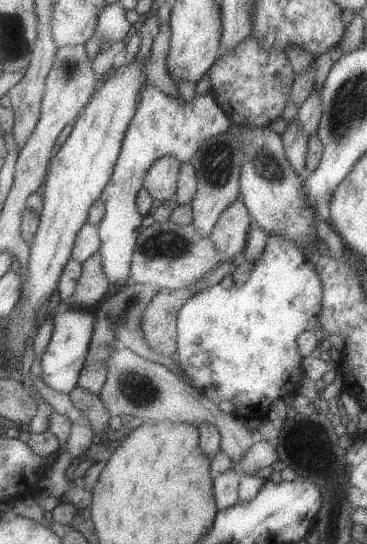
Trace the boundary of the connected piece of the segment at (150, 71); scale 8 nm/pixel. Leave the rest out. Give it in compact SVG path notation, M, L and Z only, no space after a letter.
M169 23L159 27L159 34L153 40L151 54L144 64L145 80L159 87L163 93L179 95L175 80L168 70L167 57L170 52L172 32Z

